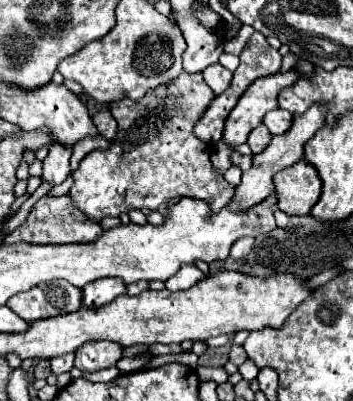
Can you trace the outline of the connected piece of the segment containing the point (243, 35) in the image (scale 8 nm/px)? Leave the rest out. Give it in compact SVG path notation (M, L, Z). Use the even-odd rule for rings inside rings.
M242 26L236 38L233 38L232 40L226 41L224 43L224 52L240 56L252 32L254 32L254 28L252 28L252 26Z

